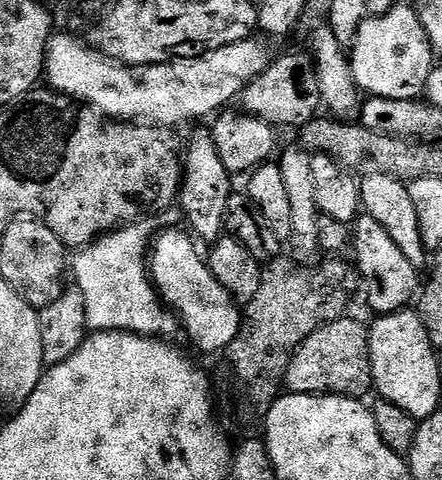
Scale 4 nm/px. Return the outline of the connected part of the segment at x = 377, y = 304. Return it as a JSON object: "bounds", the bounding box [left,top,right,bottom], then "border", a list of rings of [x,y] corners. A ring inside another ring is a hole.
{"bounds":[353,216,421,315],"border":[[[366,216],[360,217],[353,226],[354,265],[359,271],[362,285],[367,286],[367,302],[375,309],[376,315],[395,314],[406,310],[416,301],[421,290],[420,271],[405,258],[401,248],[393,244],[389,232],[377,224],[377,220]]]}

